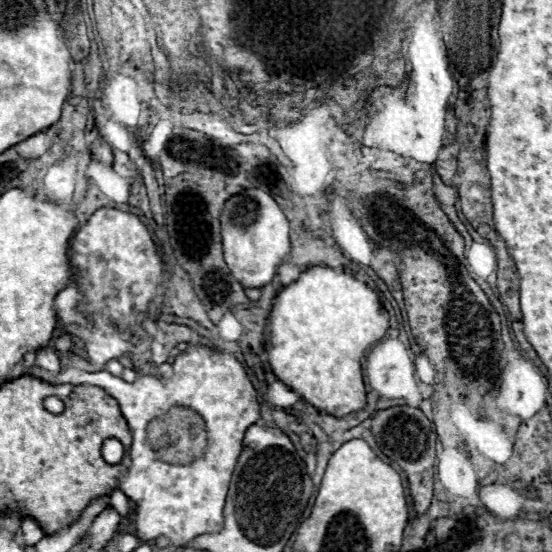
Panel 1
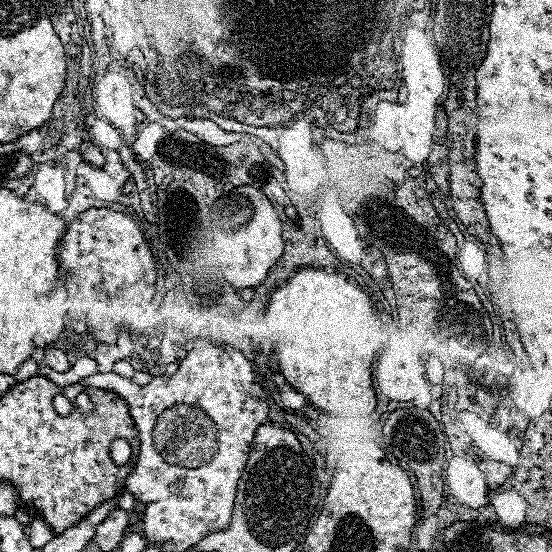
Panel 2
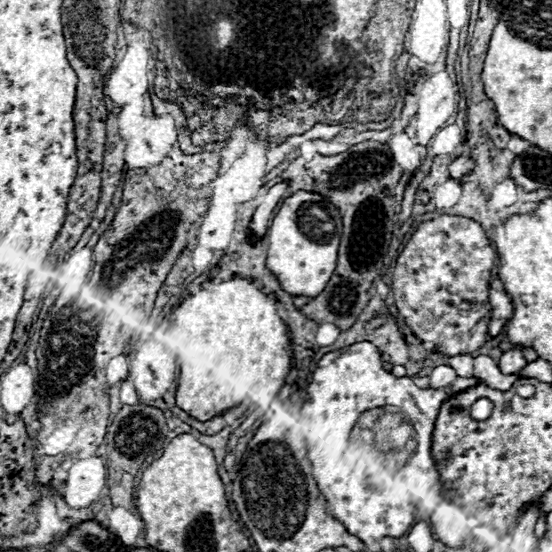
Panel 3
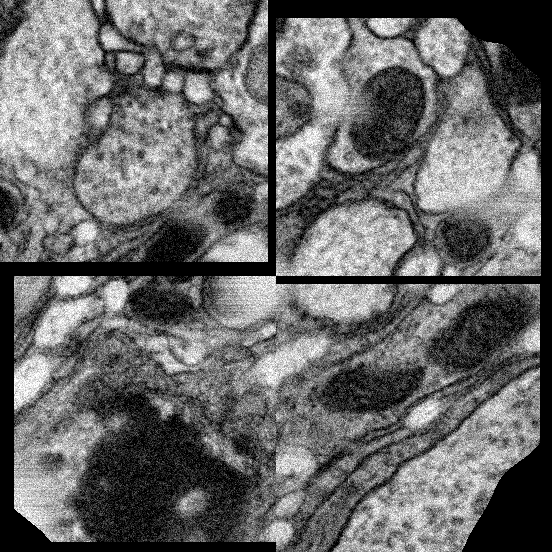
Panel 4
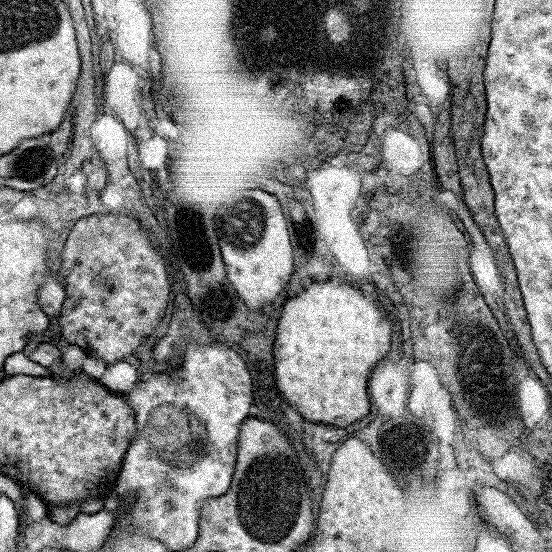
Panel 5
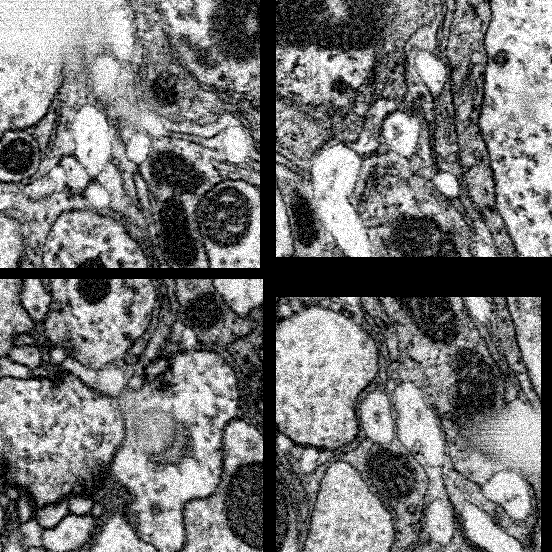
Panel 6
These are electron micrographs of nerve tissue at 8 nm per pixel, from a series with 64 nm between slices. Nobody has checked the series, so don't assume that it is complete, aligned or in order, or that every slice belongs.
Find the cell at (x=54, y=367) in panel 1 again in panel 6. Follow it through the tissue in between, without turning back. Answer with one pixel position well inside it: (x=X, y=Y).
(x=32, y=357)

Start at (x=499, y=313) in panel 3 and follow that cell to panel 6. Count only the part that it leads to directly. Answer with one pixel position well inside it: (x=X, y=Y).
(x=35, y=298)

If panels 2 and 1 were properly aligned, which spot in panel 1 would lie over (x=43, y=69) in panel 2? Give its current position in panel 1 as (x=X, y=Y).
(x=52, y=70)

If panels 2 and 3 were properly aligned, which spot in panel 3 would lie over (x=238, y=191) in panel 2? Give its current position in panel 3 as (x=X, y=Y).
(x=312, y=196)

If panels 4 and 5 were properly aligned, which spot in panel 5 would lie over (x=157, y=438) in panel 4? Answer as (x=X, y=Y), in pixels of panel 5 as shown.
(x=271, y=59)

